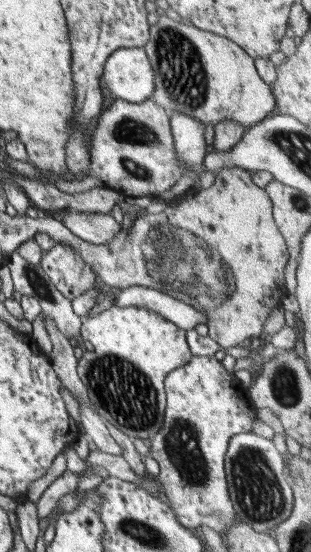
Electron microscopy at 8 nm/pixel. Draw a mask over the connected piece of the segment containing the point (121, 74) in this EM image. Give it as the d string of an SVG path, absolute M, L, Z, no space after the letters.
M118 48L109 58L104 66L104 73L101 76L103 86L107 92L121 100L139 104L153 97L155 93L155 72L151 68L151 61L147 58L143 48Z

